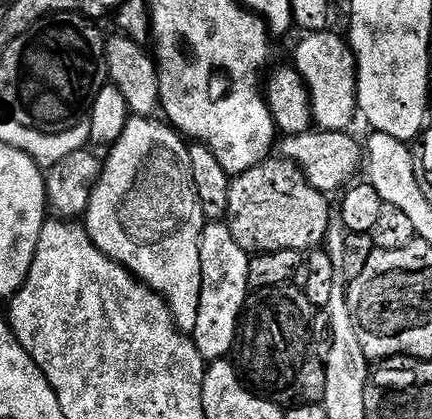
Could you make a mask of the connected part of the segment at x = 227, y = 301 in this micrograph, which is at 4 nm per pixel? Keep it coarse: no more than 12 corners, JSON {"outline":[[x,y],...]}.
{"outline":[[225,222],[200,237],[203,360],[233,352],[252,291],[251,256]]}

